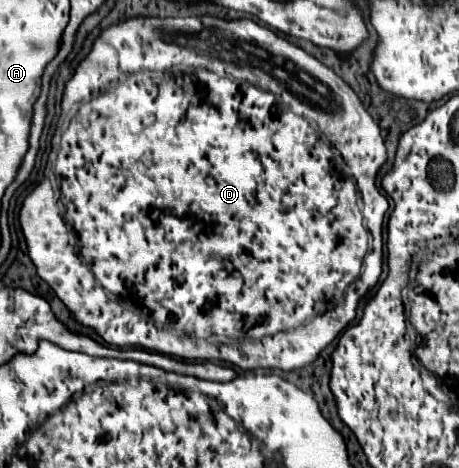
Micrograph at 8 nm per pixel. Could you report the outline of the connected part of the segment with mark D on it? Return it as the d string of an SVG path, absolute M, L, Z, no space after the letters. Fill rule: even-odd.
M138 16L138 18L128 18L128 20L124 20L124 22L120 22L120 24L114 24L114 26L110 26L110 28L104 28L104 30L102 30L102 32L100 32L100 34L98 34L98 38L96 38L96 40L94 40L94 44L92 44L92 50L90 50L90 52L88 52L88 56L86 56L86 58L84 58L84 60L80 60L80 64L78 64L78 66L76 66L76 70L74 70L74 74L72 74L72 78L70 78L70 80L68 80L68 82L66 82L66 84L64 84L64 96L62 96L62 106L78 106L78 108L76 108L76 114L74 114L74 118L72 118L72 120L70 120L70 124L68 124L68 128L66 128L66 130L64 130L64 132L62 132L62 140L60 140L60 150L58 150L58 158L56 158L56 166L54 166L54 172L56 172L56 176L60 176L60 180L62 180L62 188L60 188L60 192L56 192L56 190L54 190L54 188L52 188L52 184L50 184L50 180L48 180L48 178L44 178L44 180L42 180L42 182L40 182L40 184L38 184L38 186L36 186L36 188L34 188L34 190L32 190L32 192L30 192L30 194L28 194L28 196L26 196L26 198L24 198L24 202L22 202L22 208L20 208L20 226L22 226L22 234L24 234L24 238L26 238L26 246L28 246L28 256L30 256L30 260L32 260L32 262L34 262L34 266L36 266L36 272L38 272L38 276L40 276L40 278L42 278L42 280L44 280L44 282L46 282L46 284L48 284L48 286L50 286L50 288L52 288L52 290L54 290L54 292L56 292L56 296L58 296L58 298L60 298L60 300L62 300L62 302L64 302L64 306L66 306L66 308L68 308L68 310L70 310L70 312L72 312L72 316L74 316L74 320L76 320L76 322L78 322L78 324L82 324L82 326L86 326L86 328L92 328L92 330L94 330L94 332L96 332L96 334L98 334L98 336L100 336L100 338L102 338L102 340L104 340L104 342L106 342L106 344L112 344L112 346L118 346L118 348L138 348L138 346L140 346L140 348L142 348L142 350L156 350L156 352L158 352L158 354L166 354L166 356L172 356L172 358L182 358L182 360L218 360L218 362L228 362L228 364L234 364L234 366L238 366L238 368L242 368L242 370L256 370L256 368L270 368L270 370L284 370L284 372L290 372L290 370L298 370L298 368L304 368L304 366L306 366L306 364L312 364L312 362L314 362L314 360L316 360L316 358L318 358L318 356L320 356L320 352L322 352L322 350L324 350L324 348L326 348L326 346L328 346L328 344L332 344L332 342L334 342L334 338L336 338L336 336L338 336L338 334L340 334L340 332L342 332L342 330L344 330L344 328L346 328L346 326L348 326L348 324L350 324L350 322L352 322L352 320L354 320L354 318L356 318L356 308L358 308L358 302L360 302L360 298L362 298L362 296L366 296L366 292L370 292L370 290L372 290L372 288L374 288L374 286L376 286L376 284L378 284L378 280L380 280L380 274L382 274L382 222L384 222L384 214L386 214L386 210L388 210L388 200L386 200L386 198L384 198L384 196L382 196L382 194L380 194L380 190L378 190L378 188L376 188L376 176L378 176L378 172L380 172L380 168L382 168L382 166L384 166L384 164L386 164L386 158L388 158L388 156L386 156L386 146L384 146L384 138L382 138L382 134L380 134L380 126L378 126L378 124L376 124L376 122L374 122L374 120L372 120L372 116L370 116L370 114L368 114L368 112L366 112L366 108L364 108L364 106L362 106L362 102L360 102L360 98L358 98L358 96L356 96L356 92L354 92L354 90L352 90L352 88L350 88L350 86L348 86L348 84L344 84L344 80L342 80L342 78L340 78L340 76L336 76L336 74L334 74L334 72L332 72L332 70L330 70L330 68L328 68L328 66L324 66L324 64L322 64L322 62L320 62L320 60L316 60L316 58L314 58L314 56L310 56L310 54L308 54L308 52L304 52L304 50L302 50L302 48L298 48L298 46L296 46L296 44L292 44L292 42L288 42L288 40L286 40L286 38L282 38L282 36L278 36L278 34L276 34L276 32L274 32L274 30L270 30L270 28L268 28L268 26L262 26L262 24L258 24L258 22L254 22L254 20L250 20L250 18L236 18L236 20L222 20L222 18L210 18L210 20L214 20L214 26L210 26L210 28L202 28L202 30L198 30L198 32L196 32L196 34L190 34L190 32L186 32L186 30L168 30L168 28L166 28L166 24L164 24L164 22L166 22L166 18L154 18L154 16ZM192 36L196 36L196 40L194 40L194 42L184 42L184 38L192 38ZM102 70L106 70L106 72L108 72L108 76L102 76ZM330 94L332 94L332 98L334 98L334 102L332 102L332 106L330 106L330 100L328 100L328 96L330 96ZM70 228L72 228L72 230L74 230L74 232L76 232L76 234L78 234L78 236L82 236L82 234L84 234L84 260L82 260L82 256L80 256L80 254L78 254L78 252L76 252L76 250L74 250L74 246L72 246L72 244L70 244ZM214 336L218 336L218 338L228 338L228 340L224 340L224 342L212 342L212 340L210 340L210 338L214 338Z

